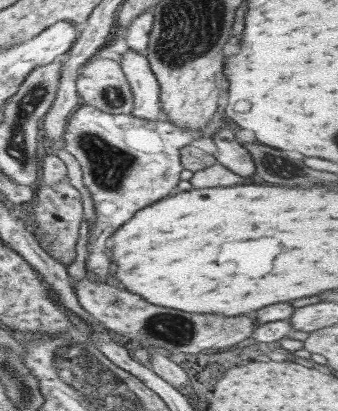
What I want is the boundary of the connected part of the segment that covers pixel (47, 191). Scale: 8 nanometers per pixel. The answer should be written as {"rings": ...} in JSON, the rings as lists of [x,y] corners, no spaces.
{"rings":[[[68,177],[59,181],[59,186],[34,186],[34,197],[26,206],[27,215],[31,220],[34,231],[32,235],[38,245],[57,262],[65,267],[75,258],[75,242],[79,222],[84,218],[80,193],[71,186]]]}

